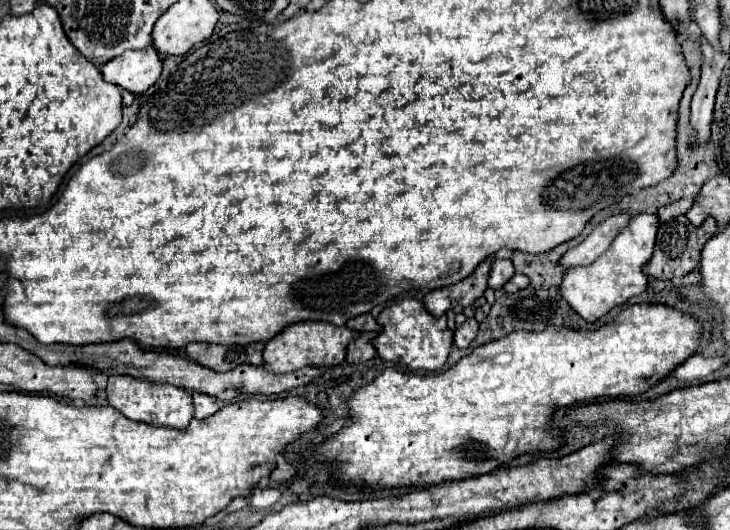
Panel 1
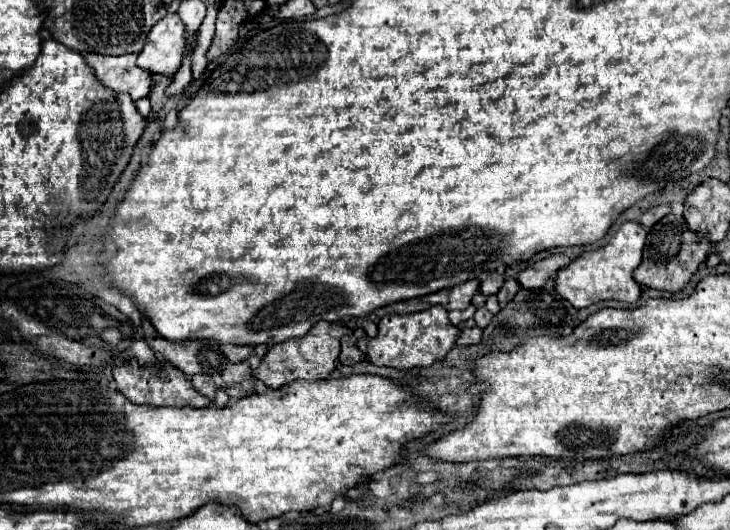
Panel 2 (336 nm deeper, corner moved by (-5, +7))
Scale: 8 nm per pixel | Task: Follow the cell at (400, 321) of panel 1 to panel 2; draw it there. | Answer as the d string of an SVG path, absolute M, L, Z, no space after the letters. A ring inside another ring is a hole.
M431 306L423 312L413 314L387 314L378 324L378 334L365 342L361 348L369 360L377 366L391 368L415 368L415 366L431 366L435 360L443 358L459 338L459 328L453 326L447 318L447 310L443 306Z

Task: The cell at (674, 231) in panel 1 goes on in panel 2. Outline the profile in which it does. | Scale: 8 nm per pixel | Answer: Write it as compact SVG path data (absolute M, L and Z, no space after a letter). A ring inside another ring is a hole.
M669 214L663 220L659 220L653 228L649 228L643 262L633 272L633 278L647 288L679 292L691 280L699 264L705 262L709 252L711 252L711 242L707 238L699 238L693 230L689 230L683 216Z

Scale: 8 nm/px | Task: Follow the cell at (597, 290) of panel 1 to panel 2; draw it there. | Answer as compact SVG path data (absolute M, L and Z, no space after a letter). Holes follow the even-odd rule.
M623 222L607 246L585 252L567 268L561 268L557 274L555 290L559 290L559 294L575 308L587 308L597 300L621 300L635 304L641 296L641 286L633 280L633 270L641 262L645 238L647 232L639 222Z

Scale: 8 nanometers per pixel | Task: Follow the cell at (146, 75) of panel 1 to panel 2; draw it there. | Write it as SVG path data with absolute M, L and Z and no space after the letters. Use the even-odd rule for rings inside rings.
M85 54L85 60L105 86L113 88L115 92L127 92L131 100L139 100L147 96L151 90L151 74L135 64L137 54L125 56Z

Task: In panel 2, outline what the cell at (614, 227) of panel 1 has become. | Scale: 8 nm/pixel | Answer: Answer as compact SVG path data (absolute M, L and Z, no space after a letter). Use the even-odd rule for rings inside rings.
M551 254L549 258L539 260L539 262L535 262L533 266L525 268L525 270L517 276L517 280L519 280L519 284L525 286L525 288L541 288L553 272L557 272L559 268L565 268L569 262L571 262L571 258L565 256L565 254Z

